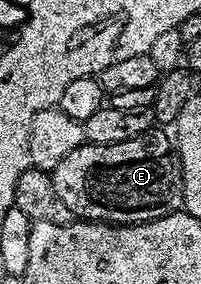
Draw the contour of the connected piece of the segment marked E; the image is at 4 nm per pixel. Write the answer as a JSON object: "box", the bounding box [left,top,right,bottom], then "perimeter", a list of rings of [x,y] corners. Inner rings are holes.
{"box":[50,129,183,223],"perimeter":[[[151,129],[140,133],[140,137],[132,137],[132,141],[120,141],[120,145],[96,145],[87,142],[80,144],[50,172],[55,200],[61,206],[63,203],[74,214],[71,216],[75,220],[91,223],[147,223],[183,210],[180,164],[171,136],[169,139],[165,133],[167,132],[162,129]]]}

